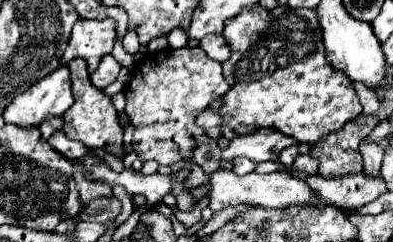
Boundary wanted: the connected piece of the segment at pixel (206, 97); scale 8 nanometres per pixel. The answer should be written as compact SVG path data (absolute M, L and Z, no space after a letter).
M182 47L182 49L164 49L156 55L146 53L144 59L138 61L134 67L132 81L128 83L126 95L126 115L132 119L134 125L134 141L132 147L142 161L154 159L160 165L172 165L182 159L176 143L172 141L172 129L190 131L196 139L196 147L192 151L192 161L200 165L206 173L212 173L220 167L218 153L220 147L212 141L198 125L196 117L214 101L222 97L230 85L222 75L222 67L218 61L210 59L204 49L200 47Z

